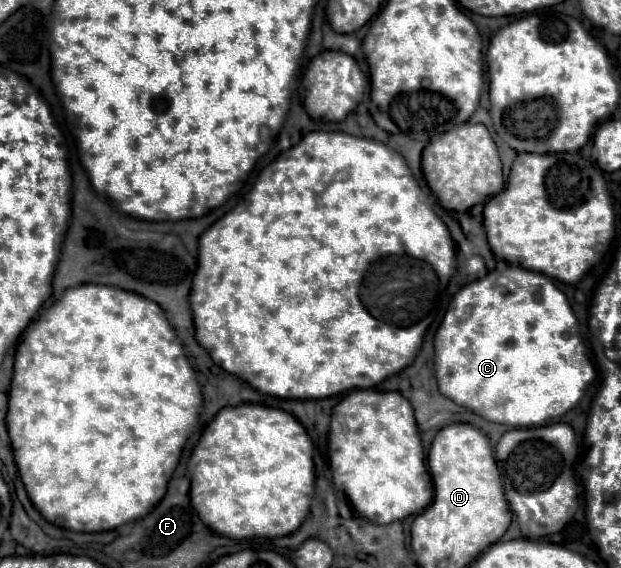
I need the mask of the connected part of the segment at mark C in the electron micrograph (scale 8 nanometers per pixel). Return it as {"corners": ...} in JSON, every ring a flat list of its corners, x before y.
{"corners":[[511,265,503,271,491,271,453,295,435,333,435,377,439,391,493,423,507,427,545,425,549,419,575,407,595,377,595,367,585,353,581,337,569,337,573,327,577,327,577,319,569,301,549,277]]}

